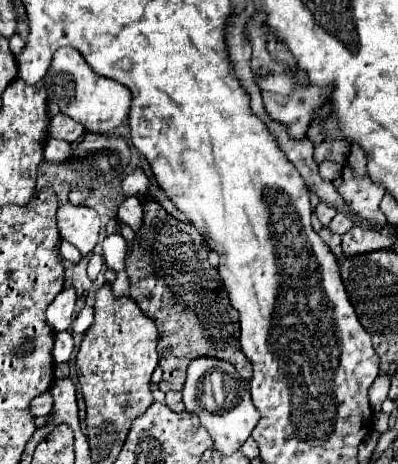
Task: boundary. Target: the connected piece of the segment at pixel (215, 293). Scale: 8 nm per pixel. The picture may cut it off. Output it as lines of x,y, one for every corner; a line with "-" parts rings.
145,197
141,205
143,225
135,233
125,269
131,279
131,299
157,323
159,367
163,369
159,389
163,393
181,391
187,367
197,357
229,361
243,379
251,379
253,369
239,347
239,313
229,305
217,269
207,261
209,247
203,237
191,223
177,221
165,213
155,199

